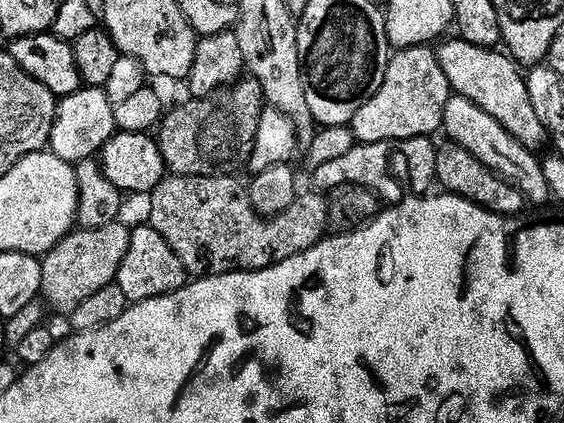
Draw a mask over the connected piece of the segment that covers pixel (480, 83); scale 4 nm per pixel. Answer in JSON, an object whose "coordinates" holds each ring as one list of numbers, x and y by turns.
{"coordinates":[[463,40,455,41,445,41,445,46,438,50,440,67,453,91,490,115,520,145,532,152,538,151,539,146,546,142,546,131,534,112,534,104,530,104,528,84,521,67,507,53,496,54,500,52,492,48,472,46]]}

